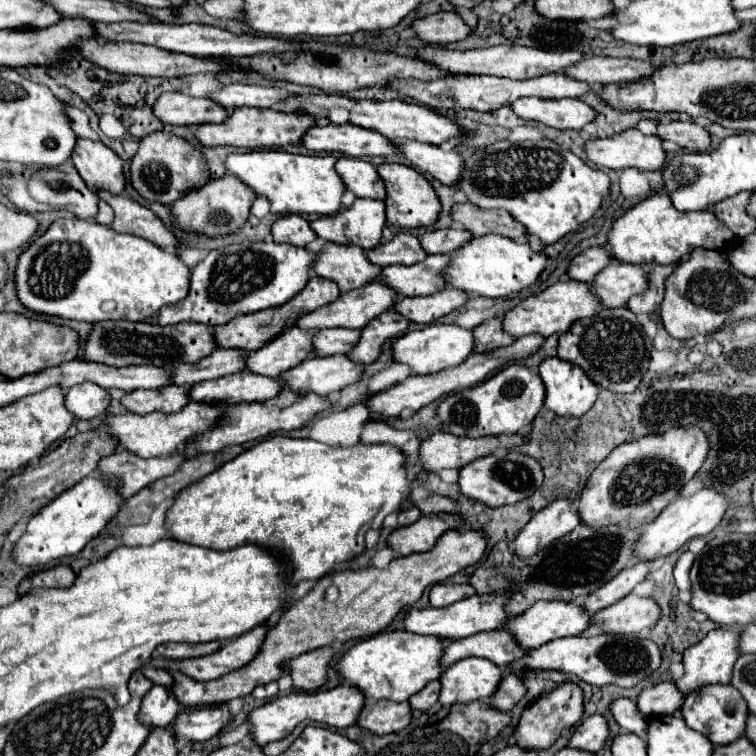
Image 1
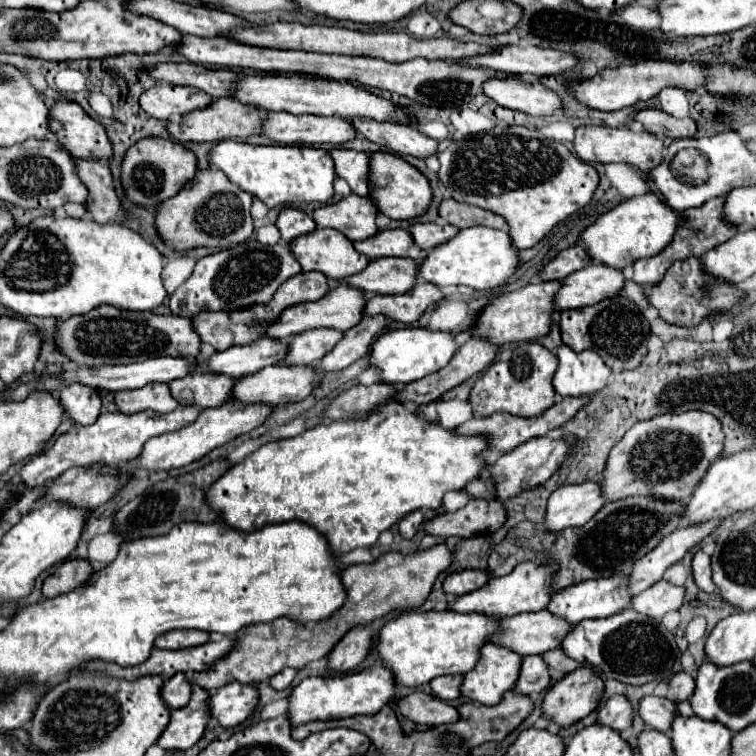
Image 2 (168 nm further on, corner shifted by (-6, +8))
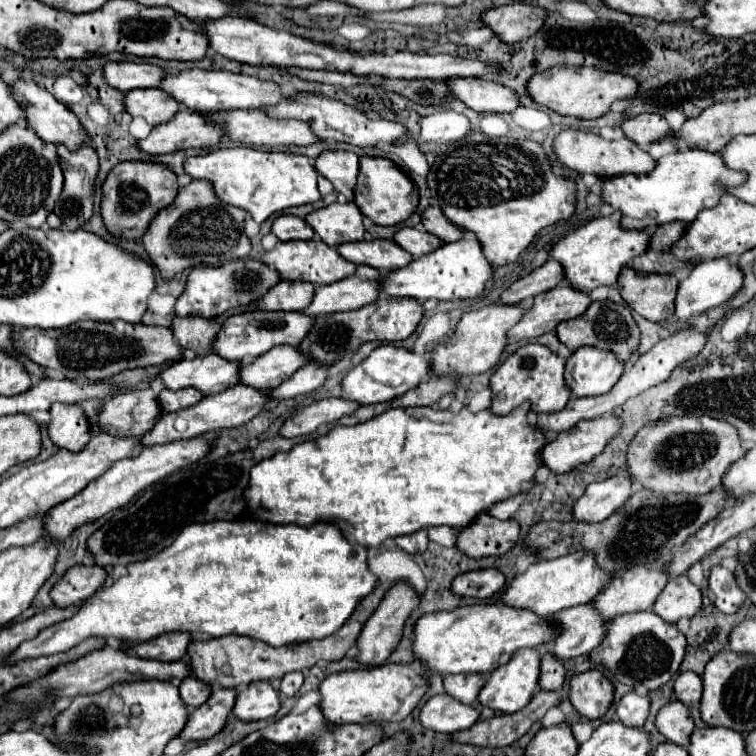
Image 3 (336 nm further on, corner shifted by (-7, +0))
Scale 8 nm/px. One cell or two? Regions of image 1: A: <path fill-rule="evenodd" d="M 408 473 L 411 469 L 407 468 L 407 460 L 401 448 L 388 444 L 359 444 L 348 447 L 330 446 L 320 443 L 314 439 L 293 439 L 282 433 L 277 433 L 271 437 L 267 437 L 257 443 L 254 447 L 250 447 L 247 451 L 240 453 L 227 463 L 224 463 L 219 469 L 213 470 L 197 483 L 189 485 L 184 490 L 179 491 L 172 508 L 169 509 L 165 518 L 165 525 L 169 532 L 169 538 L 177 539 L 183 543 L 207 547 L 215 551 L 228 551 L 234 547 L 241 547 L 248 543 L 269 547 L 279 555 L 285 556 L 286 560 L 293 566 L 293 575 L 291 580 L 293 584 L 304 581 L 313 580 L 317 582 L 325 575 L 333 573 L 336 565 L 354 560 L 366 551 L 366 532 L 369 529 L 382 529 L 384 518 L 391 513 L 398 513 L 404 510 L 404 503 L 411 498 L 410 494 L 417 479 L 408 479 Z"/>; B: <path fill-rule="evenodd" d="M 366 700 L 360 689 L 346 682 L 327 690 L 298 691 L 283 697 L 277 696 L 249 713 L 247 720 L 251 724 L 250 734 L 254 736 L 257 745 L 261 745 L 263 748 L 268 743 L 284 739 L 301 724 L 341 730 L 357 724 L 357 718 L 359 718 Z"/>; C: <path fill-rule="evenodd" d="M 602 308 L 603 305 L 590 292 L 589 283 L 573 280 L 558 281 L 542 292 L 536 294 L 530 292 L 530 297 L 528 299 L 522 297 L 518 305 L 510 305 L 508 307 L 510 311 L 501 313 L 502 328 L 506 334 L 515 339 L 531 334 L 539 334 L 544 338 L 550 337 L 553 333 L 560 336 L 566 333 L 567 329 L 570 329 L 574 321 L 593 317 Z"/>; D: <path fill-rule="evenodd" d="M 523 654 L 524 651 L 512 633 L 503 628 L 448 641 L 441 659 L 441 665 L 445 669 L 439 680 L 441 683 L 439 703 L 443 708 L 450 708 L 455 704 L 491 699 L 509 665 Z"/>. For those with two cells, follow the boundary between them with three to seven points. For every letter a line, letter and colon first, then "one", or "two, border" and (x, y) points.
A: one
B: one
C: one
D: two, border (444, 667), (465, 656), (480, 656), (493, 661), (505, 670)

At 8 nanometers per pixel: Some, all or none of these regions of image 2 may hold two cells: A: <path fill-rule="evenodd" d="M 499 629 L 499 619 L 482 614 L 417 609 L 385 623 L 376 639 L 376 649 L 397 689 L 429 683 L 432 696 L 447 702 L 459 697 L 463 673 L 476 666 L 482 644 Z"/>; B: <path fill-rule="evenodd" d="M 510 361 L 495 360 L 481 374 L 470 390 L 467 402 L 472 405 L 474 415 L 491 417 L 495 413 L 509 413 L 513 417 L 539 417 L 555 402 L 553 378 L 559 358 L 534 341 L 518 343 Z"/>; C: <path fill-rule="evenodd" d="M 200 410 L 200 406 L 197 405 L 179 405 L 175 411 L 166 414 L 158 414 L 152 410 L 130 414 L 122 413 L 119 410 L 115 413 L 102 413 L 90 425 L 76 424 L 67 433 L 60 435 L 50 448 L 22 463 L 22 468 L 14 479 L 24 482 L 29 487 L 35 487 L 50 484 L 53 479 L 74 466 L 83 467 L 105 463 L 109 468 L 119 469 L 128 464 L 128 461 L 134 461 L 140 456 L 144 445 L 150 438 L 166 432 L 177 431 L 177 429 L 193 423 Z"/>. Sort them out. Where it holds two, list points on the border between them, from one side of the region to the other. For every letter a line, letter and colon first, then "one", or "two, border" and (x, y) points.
A: two, border (462, 675), (444, 674), (436, 676), (428, 682)
B: one
C: one

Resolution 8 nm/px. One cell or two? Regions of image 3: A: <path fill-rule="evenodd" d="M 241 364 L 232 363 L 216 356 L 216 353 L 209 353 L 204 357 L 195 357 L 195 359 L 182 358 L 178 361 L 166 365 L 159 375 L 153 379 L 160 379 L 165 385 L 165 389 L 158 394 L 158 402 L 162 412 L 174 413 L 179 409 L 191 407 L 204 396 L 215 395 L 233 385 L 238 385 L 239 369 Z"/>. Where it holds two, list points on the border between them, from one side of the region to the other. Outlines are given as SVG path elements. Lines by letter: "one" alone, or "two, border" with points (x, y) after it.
A: two, border (166, 388), (177, 390), (190, 386), (194, 387), (203, 396)

